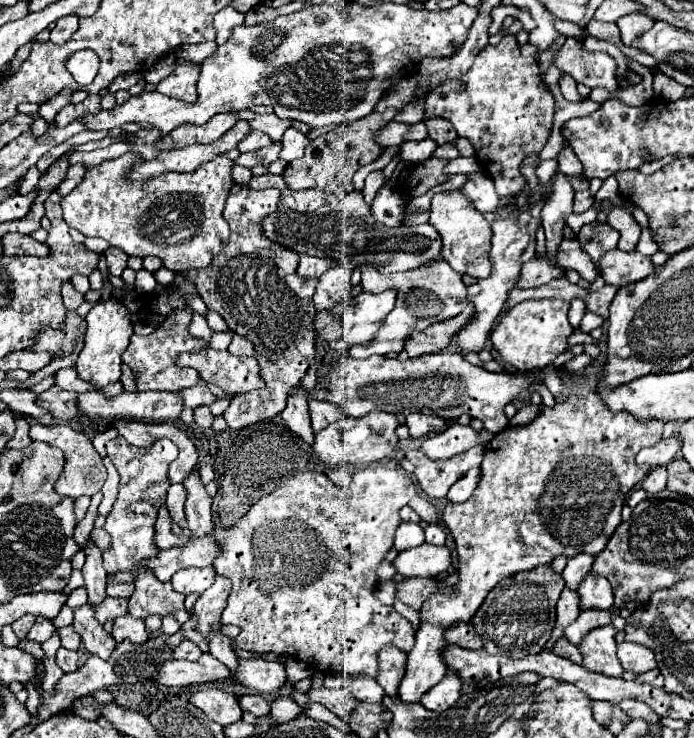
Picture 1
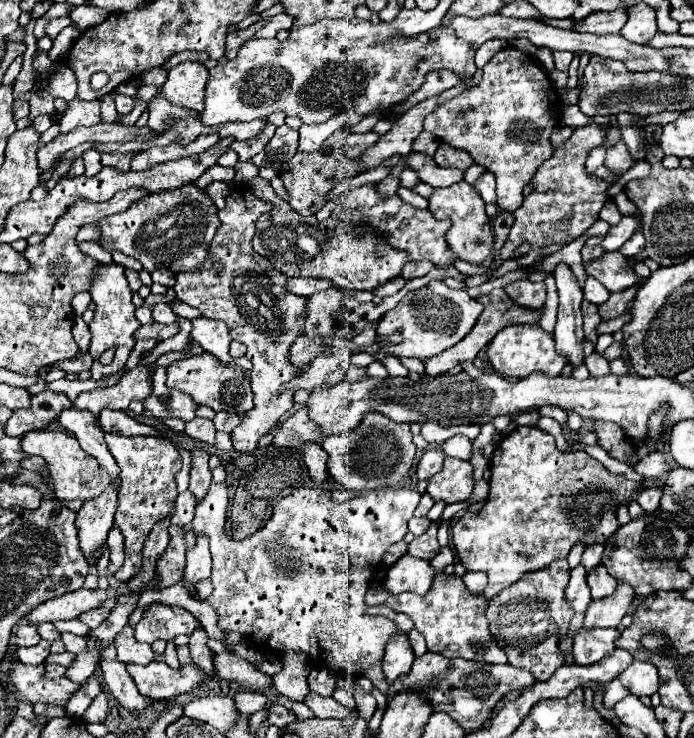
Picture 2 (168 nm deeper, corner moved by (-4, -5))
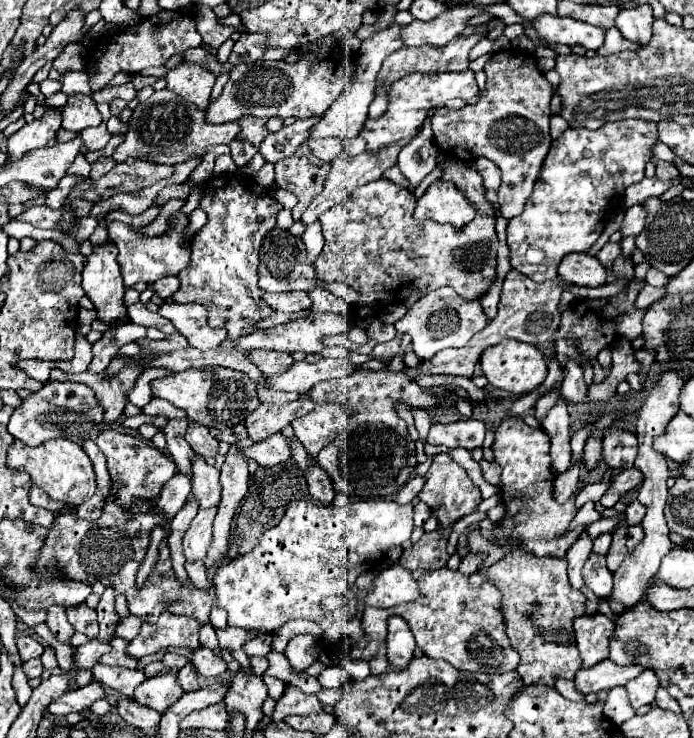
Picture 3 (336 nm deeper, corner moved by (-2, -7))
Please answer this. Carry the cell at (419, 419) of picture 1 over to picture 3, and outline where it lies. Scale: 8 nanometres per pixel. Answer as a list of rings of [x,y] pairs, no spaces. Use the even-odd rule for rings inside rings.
[[[474,418],[450,422],[450,424],[432,424],[426,442],[436,446],[448,446],[448,448],[482,448],[482,442],[486,434],[486,424]]]

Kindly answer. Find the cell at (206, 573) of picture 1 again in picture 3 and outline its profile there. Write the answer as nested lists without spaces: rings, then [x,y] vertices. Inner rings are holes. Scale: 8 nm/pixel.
[[[216,508],[198,512],[192,520],[186,536],[184,536],[184,556],[186,562],[206,560],[208,556],[208,544],[212,544],[212,520],[216,516]]]

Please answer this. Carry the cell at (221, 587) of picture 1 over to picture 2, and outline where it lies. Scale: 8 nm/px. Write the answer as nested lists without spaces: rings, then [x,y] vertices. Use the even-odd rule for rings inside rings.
[[[198,628],[192,636],[190,636],[190,656],[192,656],[192,662],[204,672],[204,674],[210,674],[212,672],[212,664],[210,664],[210,658],[212,658],[212,650],[208,650],[206,646],[208,642],[208,634],[204,628]]]

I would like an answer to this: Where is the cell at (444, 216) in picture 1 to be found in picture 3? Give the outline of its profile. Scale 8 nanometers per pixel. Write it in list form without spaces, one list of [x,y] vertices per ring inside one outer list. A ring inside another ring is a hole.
[[[436,180],[416,202],[414,216],[432,218],[434,222],[462,228],[464,224],[474,220],[476,204],[472,204],[452,182]]]

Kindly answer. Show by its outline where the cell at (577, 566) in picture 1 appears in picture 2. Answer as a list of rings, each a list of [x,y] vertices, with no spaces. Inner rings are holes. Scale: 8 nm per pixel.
[[[594,542],[594,544],[586,546],[586,550],[584,550],[584,554],[582,554],[582,564],[584,564],[586,570],[592,570],[594,566],[600,564],[602,550],[604,550],[604,544],[602,544],[602,542]]]

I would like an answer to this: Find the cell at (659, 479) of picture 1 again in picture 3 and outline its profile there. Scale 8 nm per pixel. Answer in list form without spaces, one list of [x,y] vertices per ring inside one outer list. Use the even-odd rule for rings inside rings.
[[[634,500],[628,508],[626,508],[626,518],[628,518],[628,524],[640,524],[642,518],[644,518],[646,510],[642,508],[642,504],[638,500]]]

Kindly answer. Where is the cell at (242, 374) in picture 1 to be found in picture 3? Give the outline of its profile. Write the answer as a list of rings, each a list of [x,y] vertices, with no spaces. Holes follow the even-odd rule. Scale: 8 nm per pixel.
[[[206,366],[206,368],[190,368],[184,372],[172,372],[152,382],[152,394],[156,398],[164,398],[172,402],[176,408],[186,410],[190,420],[204,424],[208,428],[214,426],[218,430],[244,424],[246,416],[250,416],[260,406],[256,384],[244,372],[222,368],[222,366]]]

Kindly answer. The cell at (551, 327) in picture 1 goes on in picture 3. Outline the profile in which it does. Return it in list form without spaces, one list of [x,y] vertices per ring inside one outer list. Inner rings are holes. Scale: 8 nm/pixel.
[[[502,340],[500,344],[496,344],[492,348],[486,348],[482,352],[480,364],[482,364],[484,376],[488,378],[488,382],[492,386],[502,388],[502,390],[506,390],[510,394],[516,394],[516,396],[532,392],[534,388],[538,388],[548,374],[544,354],[534,344],[524,344],[524,342],[518,342],[518,340]]]

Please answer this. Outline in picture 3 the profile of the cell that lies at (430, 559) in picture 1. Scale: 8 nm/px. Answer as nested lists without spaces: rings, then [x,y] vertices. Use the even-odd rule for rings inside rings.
[[[398,562],[386,568],[378,578],[374,578],[374,590],[366,596],[368,606],[390,608],[402,602],[412,602],[420,596],[418,582],[412,576],[412,570],[400,566]]]

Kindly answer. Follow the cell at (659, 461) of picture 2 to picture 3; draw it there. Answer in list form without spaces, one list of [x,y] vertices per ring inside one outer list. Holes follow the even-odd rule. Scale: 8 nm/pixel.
[[[638,468],[622,470],[622,472],[614,478],[612,486],[608,488],[608,492],[602,496],[602,500],[600,500],[600,502],[602,502],[602,506],[612,508],[612,506],[620,500],[620,496],[622,496],[624,492],[628,492],[628,490],[632,490],[632,488],[640,486],[640,484],[642,484],[642,480],[644,480],[644,476],[642,476],[642,472],[640,472]]]

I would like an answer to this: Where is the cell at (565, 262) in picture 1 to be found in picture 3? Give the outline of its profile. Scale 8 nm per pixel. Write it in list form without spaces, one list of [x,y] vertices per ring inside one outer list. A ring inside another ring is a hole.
[[[608,242],[608,244],[604,244],[604,248],[596,254],[596,258],[598,258],[608,270],[612,270],[612,264],[614,264],[614,260],[618,258],[618,254],[620,254],[620,244]]]

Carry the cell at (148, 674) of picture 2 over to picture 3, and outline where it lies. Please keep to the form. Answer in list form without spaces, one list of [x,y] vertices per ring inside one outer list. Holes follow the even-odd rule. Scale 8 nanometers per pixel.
[[[96,664],[96,668],[92,668],[92,674],[96,682],[110,686],[122,692],[124,696],[134,696],[134,690],[146,680],[144,670],[116,668],[116,666],[104,666],[104,664]]]

